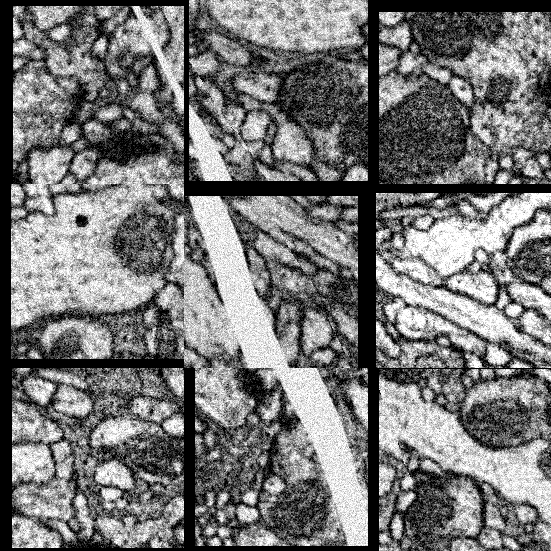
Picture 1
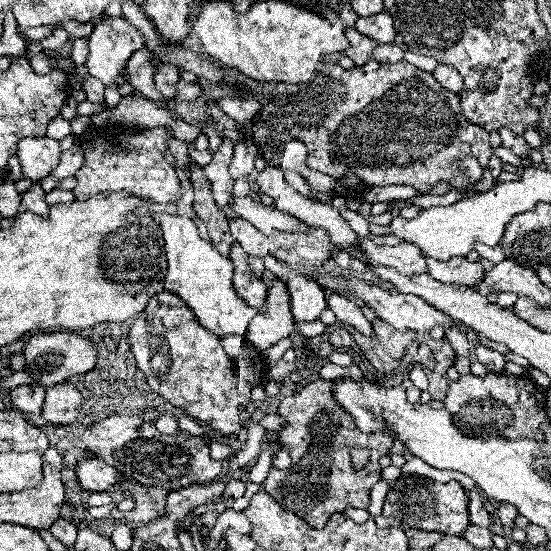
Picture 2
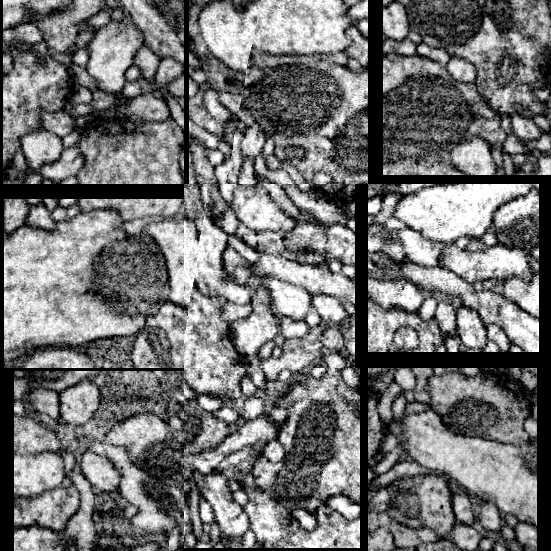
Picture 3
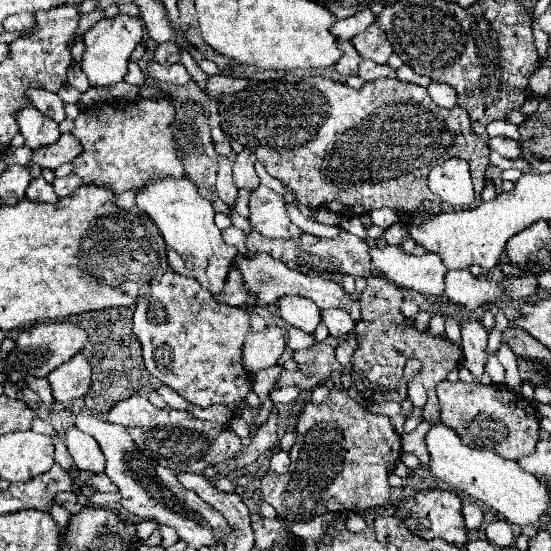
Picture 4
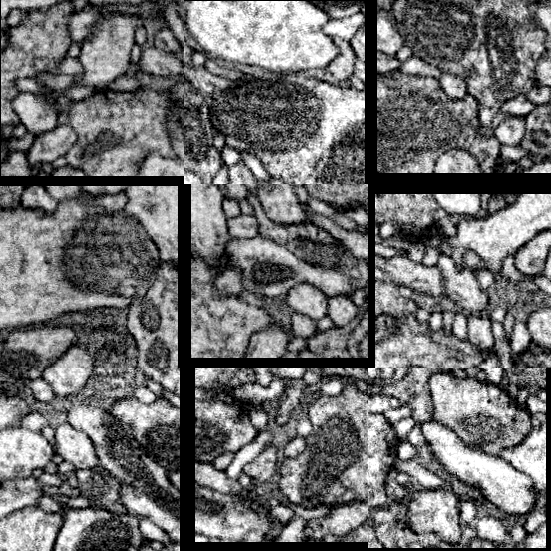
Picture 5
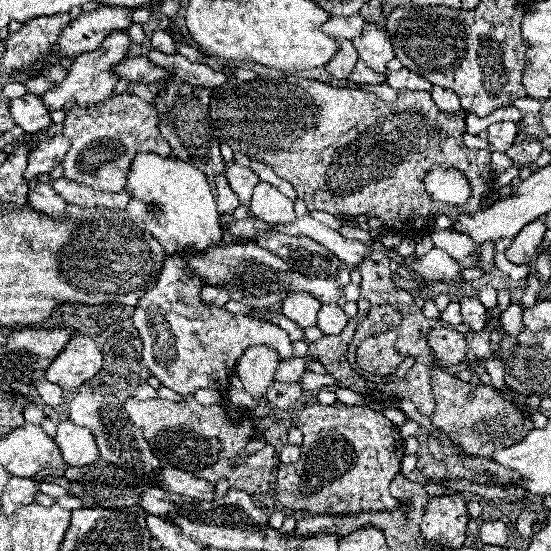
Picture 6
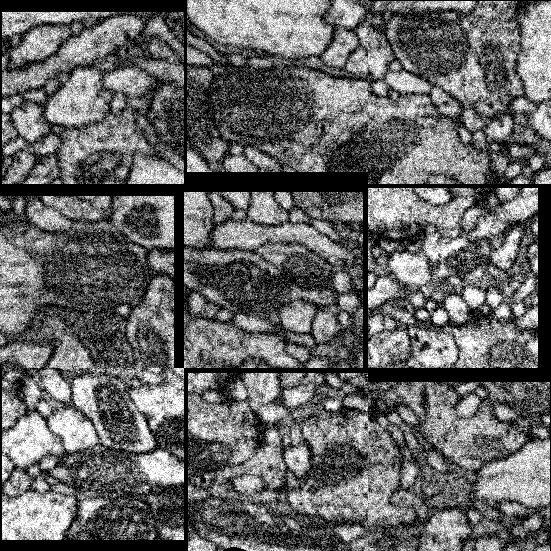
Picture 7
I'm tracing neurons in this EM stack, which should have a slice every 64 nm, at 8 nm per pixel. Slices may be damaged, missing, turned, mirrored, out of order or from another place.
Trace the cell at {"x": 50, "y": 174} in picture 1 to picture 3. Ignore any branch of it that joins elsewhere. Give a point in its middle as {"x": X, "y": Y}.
{"x": 39, "y": 149}

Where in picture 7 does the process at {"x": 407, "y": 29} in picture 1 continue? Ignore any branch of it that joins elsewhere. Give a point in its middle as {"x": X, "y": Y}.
{"x": 372, "y": 48}

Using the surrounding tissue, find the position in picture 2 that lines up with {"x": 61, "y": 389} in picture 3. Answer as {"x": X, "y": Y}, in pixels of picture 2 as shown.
{"x": 46, "y": 386}

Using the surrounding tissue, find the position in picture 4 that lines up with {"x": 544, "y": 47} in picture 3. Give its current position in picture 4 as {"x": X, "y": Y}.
{"x": 526, "y": 70}

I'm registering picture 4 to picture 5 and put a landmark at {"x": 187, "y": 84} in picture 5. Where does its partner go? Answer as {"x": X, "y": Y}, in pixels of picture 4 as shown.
{"x": 190, "y": 84}

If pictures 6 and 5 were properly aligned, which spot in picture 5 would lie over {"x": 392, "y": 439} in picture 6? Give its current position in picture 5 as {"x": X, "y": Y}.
{"x": 386, "y": 436}

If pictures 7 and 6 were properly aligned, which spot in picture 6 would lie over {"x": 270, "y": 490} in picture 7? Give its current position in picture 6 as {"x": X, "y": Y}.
{"x": 266, "y": 484}

